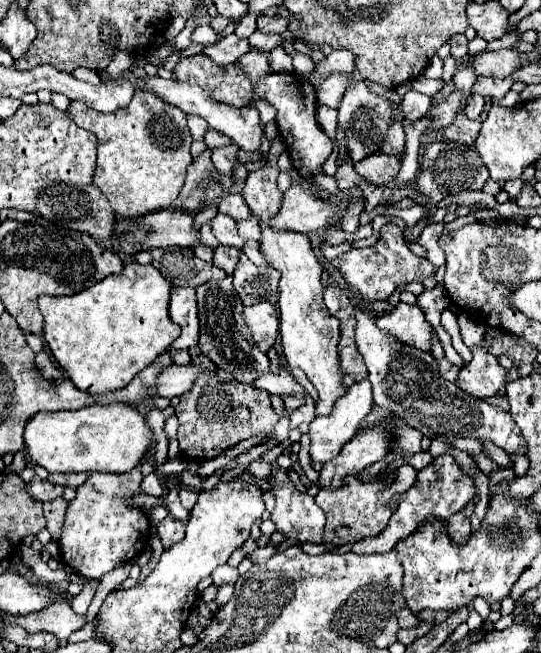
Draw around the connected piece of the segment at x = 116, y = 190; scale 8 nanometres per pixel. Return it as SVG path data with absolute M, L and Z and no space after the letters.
M136 91L130 105L116 113L98 113L82 101L72 101L66 115L98 137L94 185L108 197L116 215L140 217L174 203L184 185L186 167L192 163L192 135L180 109L148 91Z

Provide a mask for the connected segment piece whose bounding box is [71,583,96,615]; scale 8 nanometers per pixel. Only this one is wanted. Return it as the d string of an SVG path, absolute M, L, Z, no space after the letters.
M91 583L85 584L82 591L71 601L73 611L79 615L85 615L95 592L96 587L94 585Z

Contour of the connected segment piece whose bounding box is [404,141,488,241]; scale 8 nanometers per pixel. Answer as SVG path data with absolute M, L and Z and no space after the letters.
M454 141L428 143L426 149L424 149L424 155L422 155L422 179L416 181L416 191L422 193L428 199L428 203L424 205L426 215L414 227L404 229L404 239L414 241L414 239L420 237L420 233L428 225L428 219L432 217L432 211L436 209L436 205L444 197L458 195L462 191L478 191L478 189L482 189L486 179L488 179L488 169L486 169L484 161L480 159L480 155L472 147L460 145L460 143L454 143Z

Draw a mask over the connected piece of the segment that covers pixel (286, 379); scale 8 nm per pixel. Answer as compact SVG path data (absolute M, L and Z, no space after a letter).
M282 363L280 365L280 373L274 375L274 373L268 373L264 377L260 377L256 381L256 387L268 391L268 393L274 393L274 395L282 395L282 393L288 393L288 395L300 395L300 397L306 397L306 391L292 379L292 375L288 373L286 365Z

